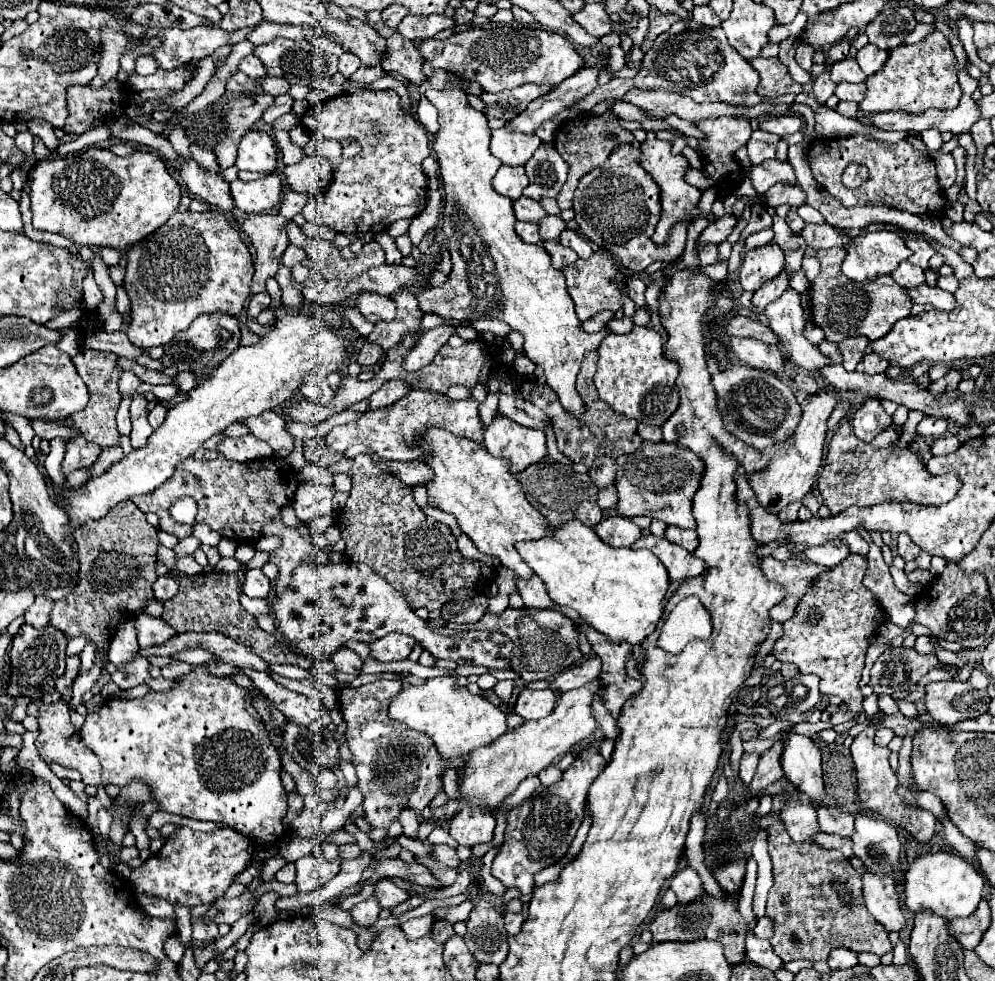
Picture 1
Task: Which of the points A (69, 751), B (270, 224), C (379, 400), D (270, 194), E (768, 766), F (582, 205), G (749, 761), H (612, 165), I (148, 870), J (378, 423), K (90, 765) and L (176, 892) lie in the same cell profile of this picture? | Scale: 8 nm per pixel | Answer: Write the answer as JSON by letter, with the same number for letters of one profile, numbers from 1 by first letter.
{"A":1,"B":2,"C":3,"D":4,"E":5,"F":6,"G":7,"H":6,"I":8,"J":9,"K":1,"L":8}

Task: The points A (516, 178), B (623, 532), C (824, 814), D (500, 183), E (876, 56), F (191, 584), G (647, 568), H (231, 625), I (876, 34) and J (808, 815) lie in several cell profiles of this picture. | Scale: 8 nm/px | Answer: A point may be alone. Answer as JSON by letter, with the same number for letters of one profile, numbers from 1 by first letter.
{"A":1,"B":2,"C":3,"D":1,"E":4,"F":5,"G":6,"H":5,"I":7,"J":8}

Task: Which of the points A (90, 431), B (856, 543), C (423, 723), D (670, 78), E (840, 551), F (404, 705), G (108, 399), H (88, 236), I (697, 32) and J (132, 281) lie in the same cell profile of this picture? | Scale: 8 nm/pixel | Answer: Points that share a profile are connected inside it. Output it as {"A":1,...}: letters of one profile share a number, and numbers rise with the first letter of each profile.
{"A":1,"B":2,"C":3,"D":4,"E":5,"F":3,"G":1,"H":6,"I":4,"J":7}

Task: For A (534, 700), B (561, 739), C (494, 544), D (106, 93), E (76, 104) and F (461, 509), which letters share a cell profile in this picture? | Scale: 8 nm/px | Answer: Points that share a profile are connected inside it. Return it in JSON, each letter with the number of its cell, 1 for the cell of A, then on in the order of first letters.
{"A":1,"B":2,"C":3,"D":4,"E":4,"F":3}

